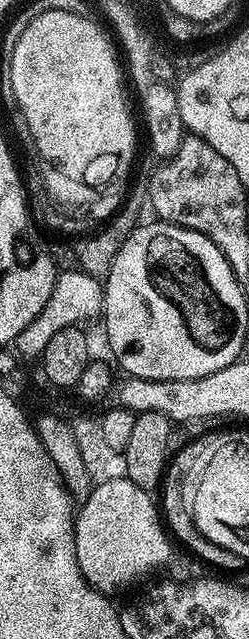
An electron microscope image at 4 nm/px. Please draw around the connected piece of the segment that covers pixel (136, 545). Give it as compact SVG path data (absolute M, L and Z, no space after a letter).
M125 476L99 482L90 495L82 501L74 519L76 560L84 578L98 592L113 594L113 591L129 585L145 574L162 567L173 551L173 546L164 526L160 509L154 497Z

